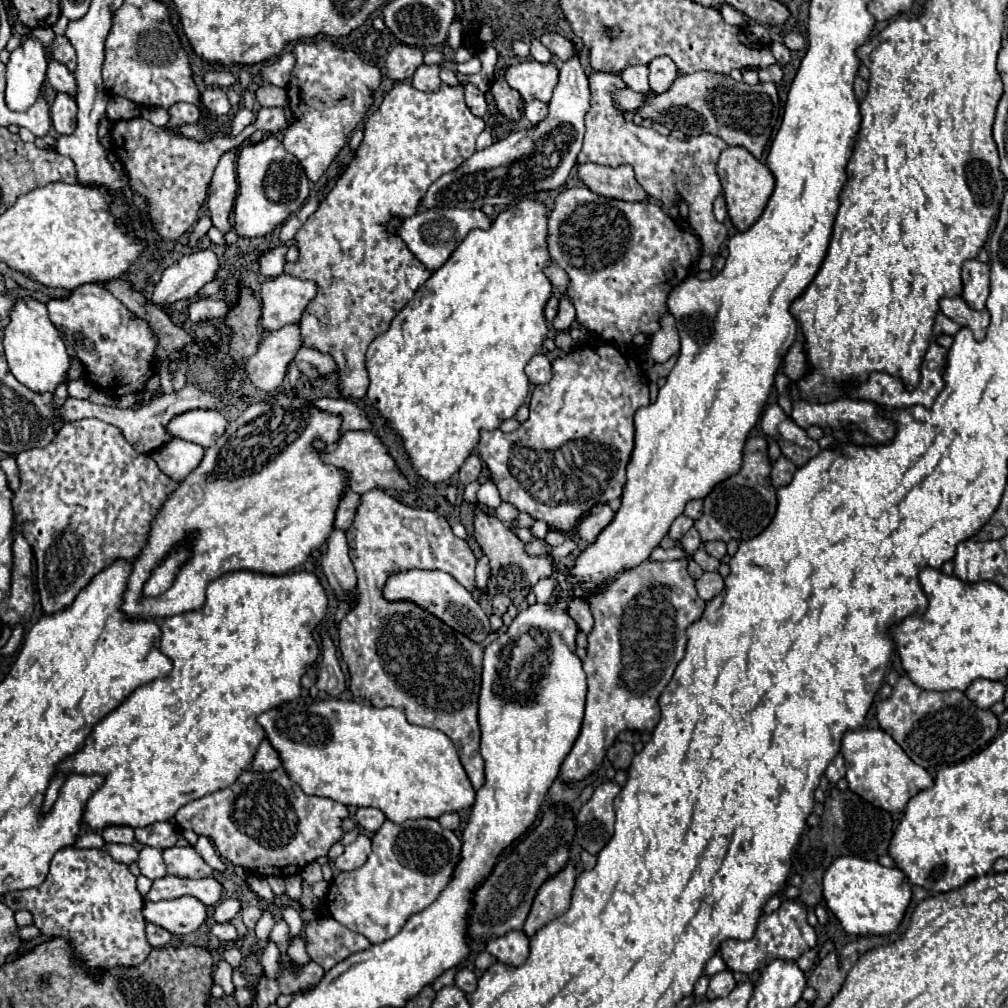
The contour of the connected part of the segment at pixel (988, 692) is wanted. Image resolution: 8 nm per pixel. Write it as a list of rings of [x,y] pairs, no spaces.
[[[974,680],[966,688],[966,698],[974,702],[976,708],[990,708],[994,702],[1000,702],[1004,698],[1006,686],[1002,682],[992,682],[992,680]]]

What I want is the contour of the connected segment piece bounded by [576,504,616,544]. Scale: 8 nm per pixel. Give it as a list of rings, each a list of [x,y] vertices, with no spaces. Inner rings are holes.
[[[608,504],[594,506],[592,512],[588,512],[588,516],[578,524],[576,532],[580,534],[582,540],[592,544],[596,540],[596,536],[614,520],[614,516],[616,516],[616,512]]]

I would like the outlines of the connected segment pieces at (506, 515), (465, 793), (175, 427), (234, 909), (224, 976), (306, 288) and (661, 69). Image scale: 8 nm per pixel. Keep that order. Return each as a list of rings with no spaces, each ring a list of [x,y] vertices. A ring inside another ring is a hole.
[[[502,502],[502,504],[496,508],[496,514],[494,514],[494,516],[496,516],[500,522],[504,522],[506,526],[512,526],[518,514],[520,514],[520,512],[518,512],[516,508],[512,508],[512,504]]]
[[[338,698],[322,700],[318,704],[286,702],[258,716],[268,742],[278,752],[282,768],[296,782],[304,794],[336,800],[344,806],[380,808],[388,820],[402,824],[412,818],[438,818],[444,812],[468,810],[474,804],[474,788],[460,764],[452,740],[440,732],[424,726],[414,726],[398,708],[374,708],[370,704],[346,702]]]
[[[192,410],[176,416],[176,420],[168,424],[168,430],[176,438],[190,440],[204,448],[210,448],[224,434],[226,426],[228,420],[216,410]]]
[[[222,900],[214,910],[214,922],[230,922],[240,910],[238,900]]]
[[[224,960],[218,962],[216,970],[214,970],[214,982],[220,984],[224,988],[226,994],[232,994],[234,992],[234,984],[232,984],[232,966]]]
[[[288,274],[266,280],[260,286],[262,330],[272,332],[288,324],[298,324],[304,308],[314,296],[316,296],[316,284],[308,280],[300,280]]]
[[[668,56],[654,58],[648,64],[648,70],[650,70],[650,90],[654,94],[666,92],[672,86],[672,82],[676,80],[676,76],[678,76],[678,68]]]

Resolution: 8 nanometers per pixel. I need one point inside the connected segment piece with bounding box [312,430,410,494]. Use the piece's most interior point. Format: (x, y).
(366, 461)

